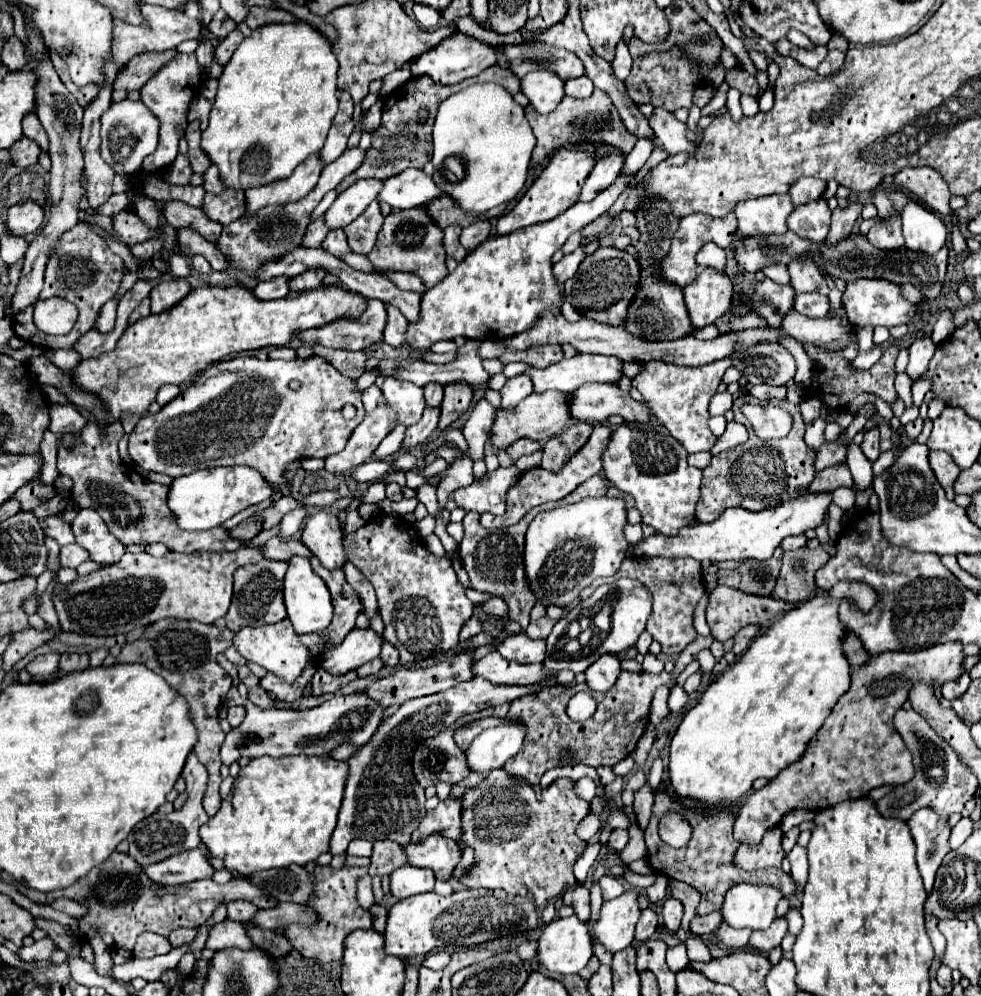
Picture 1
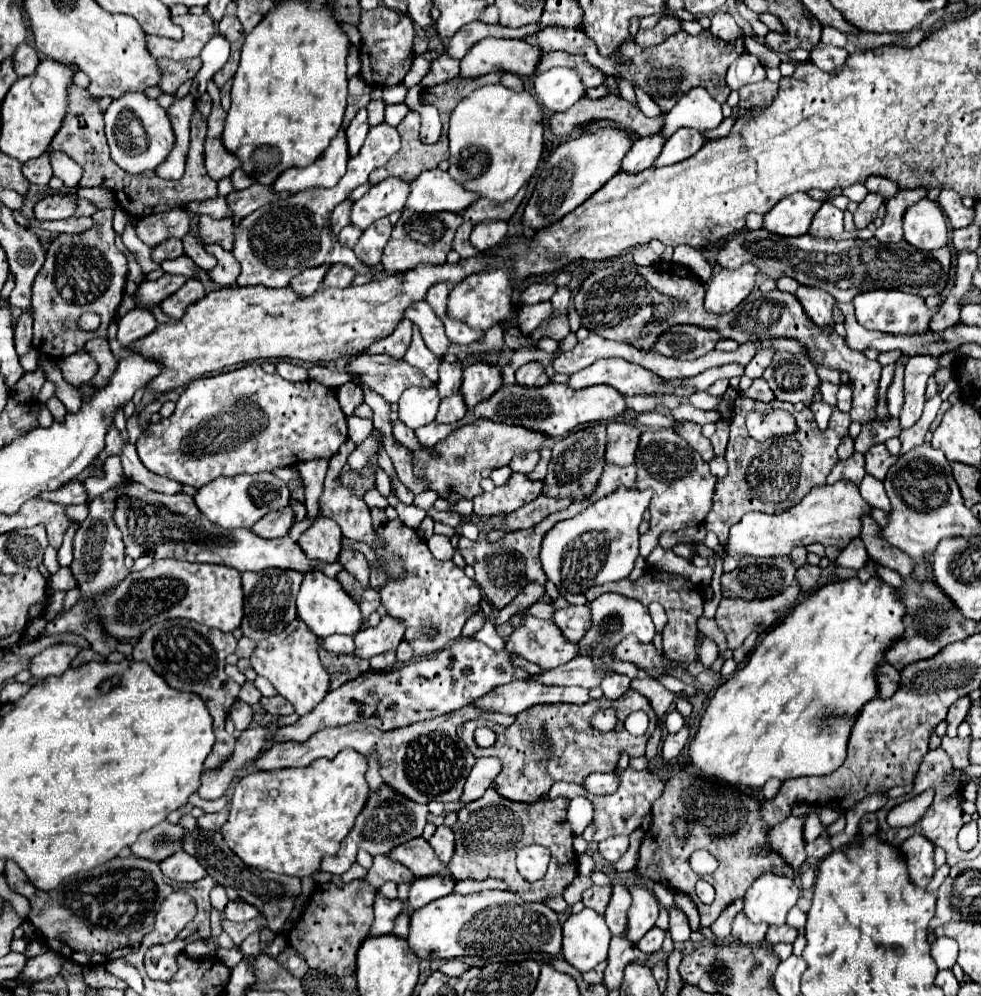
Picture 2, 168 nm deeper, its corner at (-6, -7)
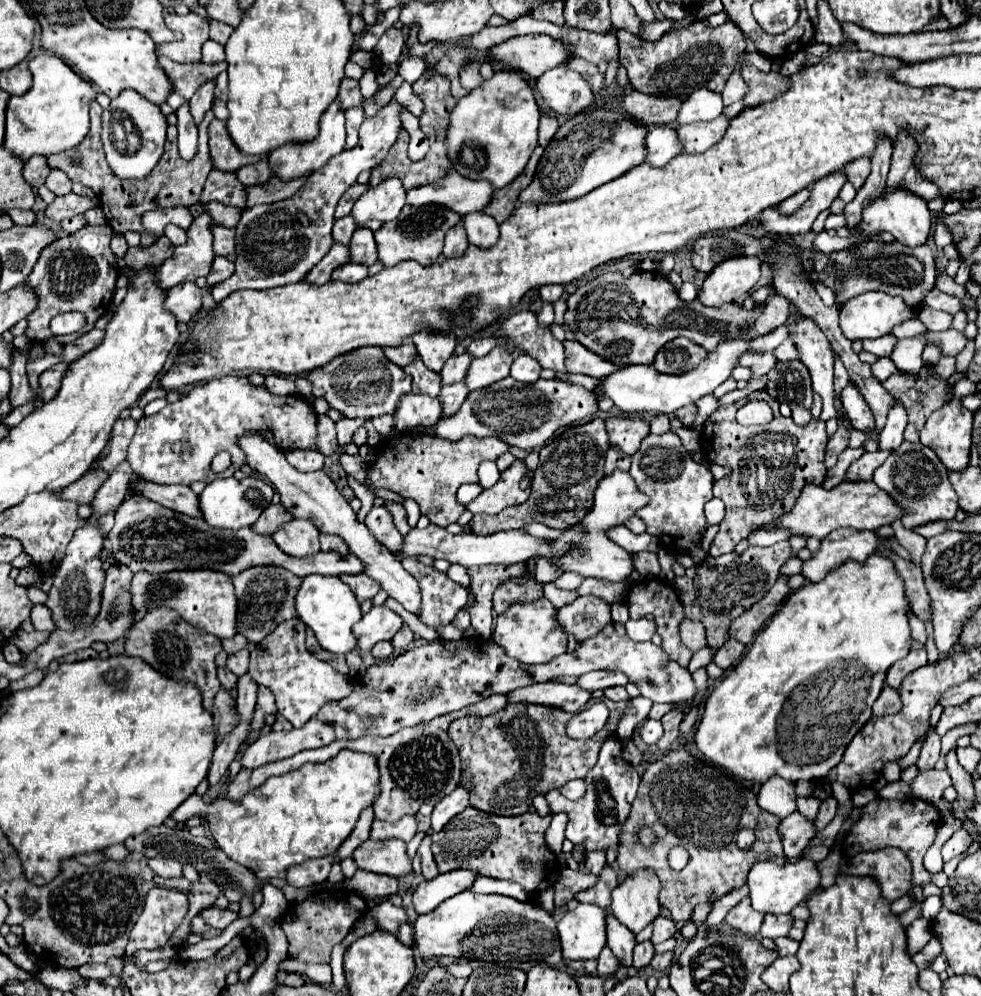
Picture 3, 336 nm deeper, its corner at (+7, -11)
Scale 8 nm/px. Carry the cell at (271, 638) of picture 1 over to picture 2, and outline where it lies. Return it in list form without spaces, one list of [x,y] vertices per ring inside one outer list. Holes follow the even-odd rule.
[[[294,619],[282,633],[260,641],[250,657],[250,665],[296,707],[298,715],[312,711],[324,699],[330,687],[330,675],[324,671],[318,657],[318,637],[300,619]]]

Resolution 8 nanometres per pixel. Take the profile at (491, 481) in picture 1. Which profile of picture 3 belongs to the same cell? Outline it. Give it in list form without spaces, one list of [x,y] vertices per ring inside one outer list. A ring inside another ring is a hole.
[[[517,459],[509,469],[505,469],[505,473],[501,473],[501,479],[491,489],[483,489],[479,493],[479,497],[467,505],[467,511],[471,511],[473,515],[475,513],[493,513],[495,515],[507,507],[525,503],[531,493],[531,487],[527,487],[527,489],[519,487],[519,483],[525,475],[531,475],[531,479],[533,479],[533,473],[529,473],[525,461]]]

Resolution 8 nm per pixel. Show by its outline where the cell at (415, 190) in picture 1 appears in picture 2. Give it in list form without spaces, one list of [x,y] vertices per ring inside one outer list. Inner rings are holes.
[[[432,169],[420,173],[414,181],[410,181],[410,195],[406,199],[404,209],[418,213],[434,213],[434,211],[462,211],[470,203],[474,203],[478,195],[466,191],[460,183],[456,183],[446,171]]]

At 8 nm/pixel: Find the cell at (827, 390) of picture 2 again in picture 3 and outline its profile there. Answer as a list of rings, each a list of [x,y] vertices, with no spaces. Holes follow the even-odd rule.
[[[793,315],[789,317],[791,323],[791,339],[797,343],[801,351],[801,361],[811,373],[813,379],[813,391],[817,391],[823,399],[823,411],[821,419],[837,419],[837,411],[833,405],[833,355],[831,355],[831,345],[825,339],[823,331],[819,331],[817,323],[809,317],[795,319]]]

